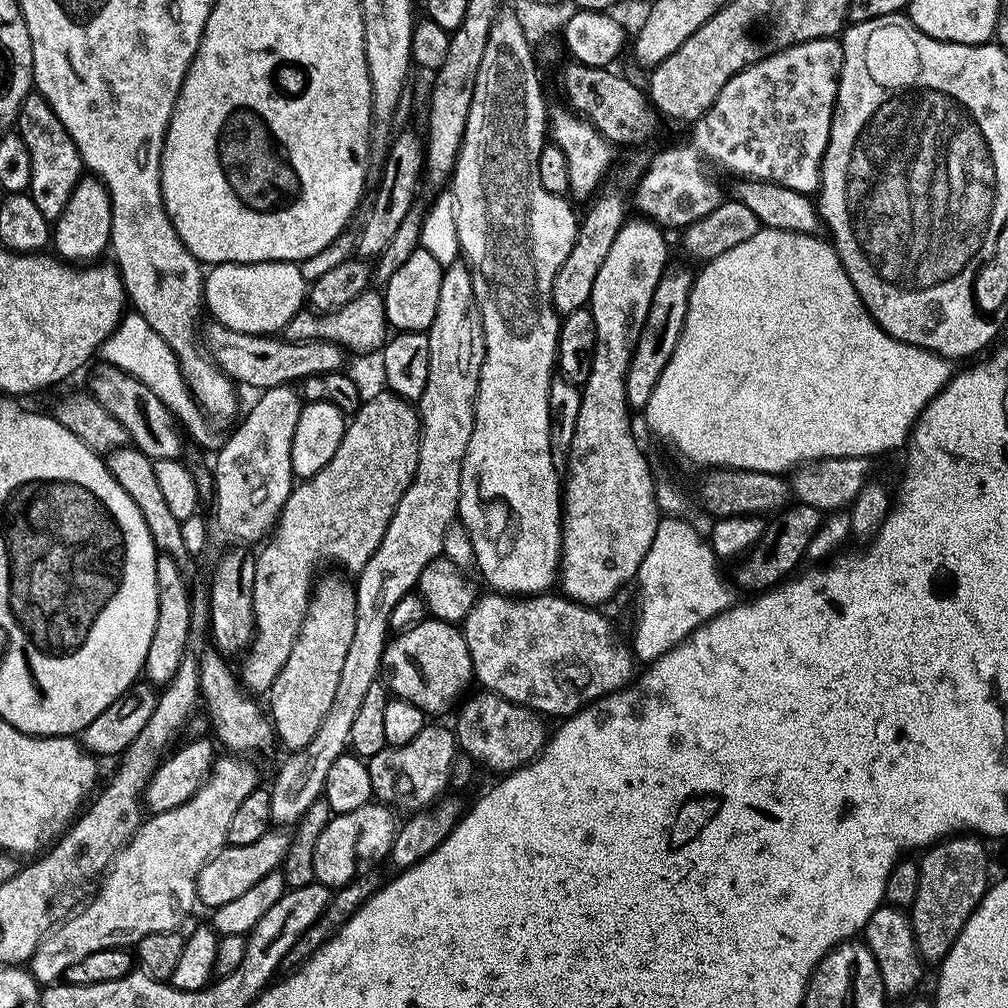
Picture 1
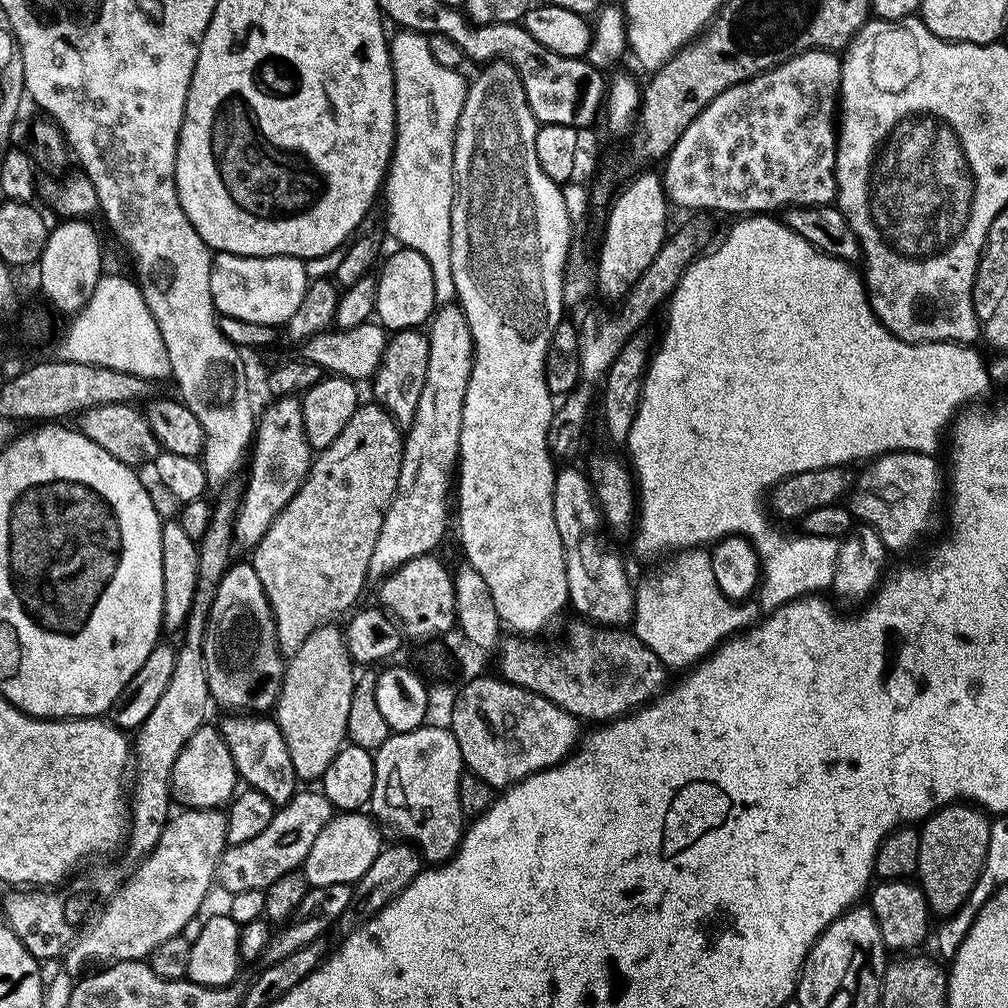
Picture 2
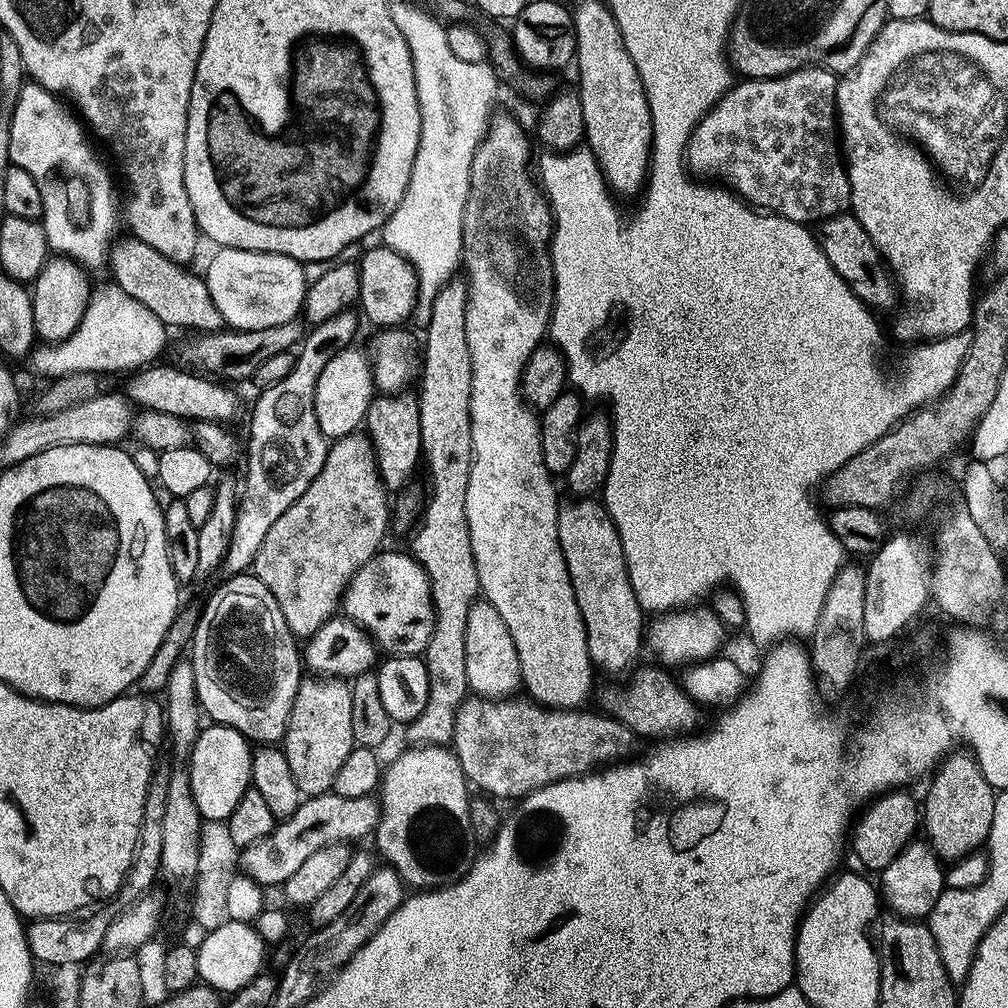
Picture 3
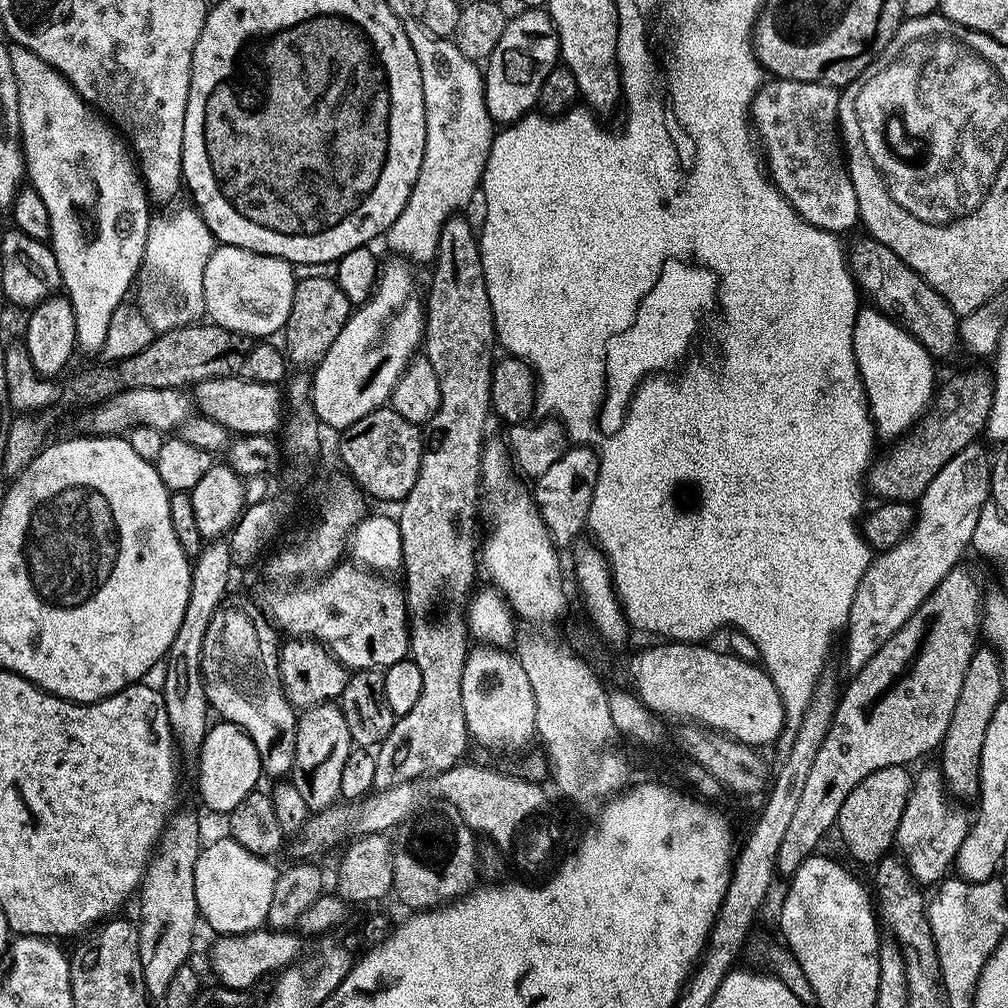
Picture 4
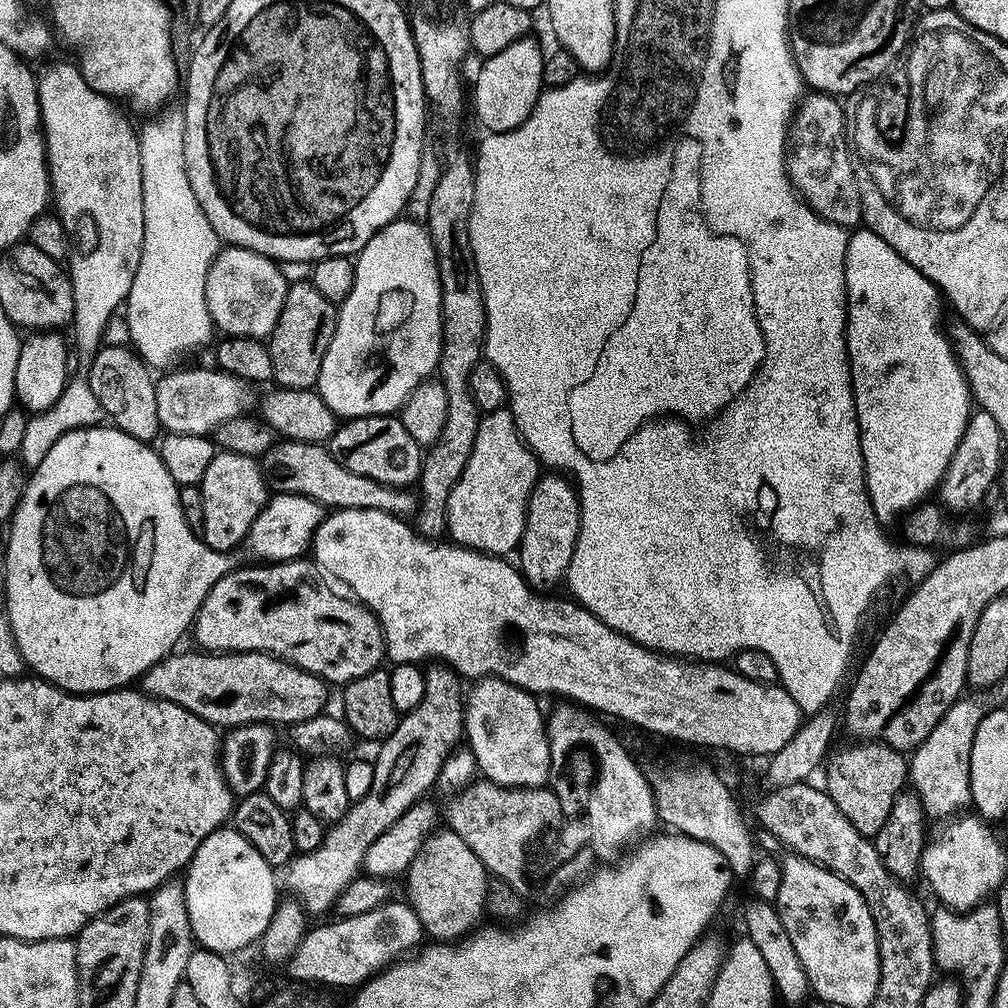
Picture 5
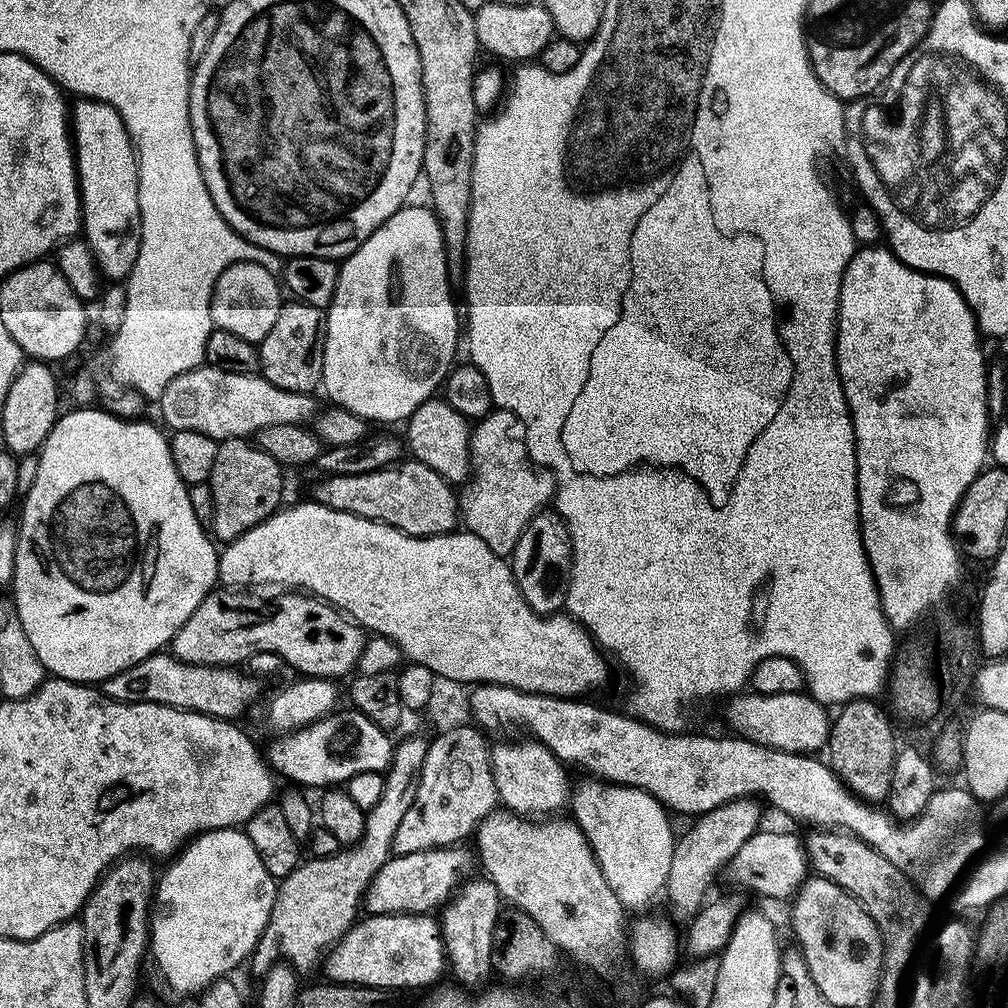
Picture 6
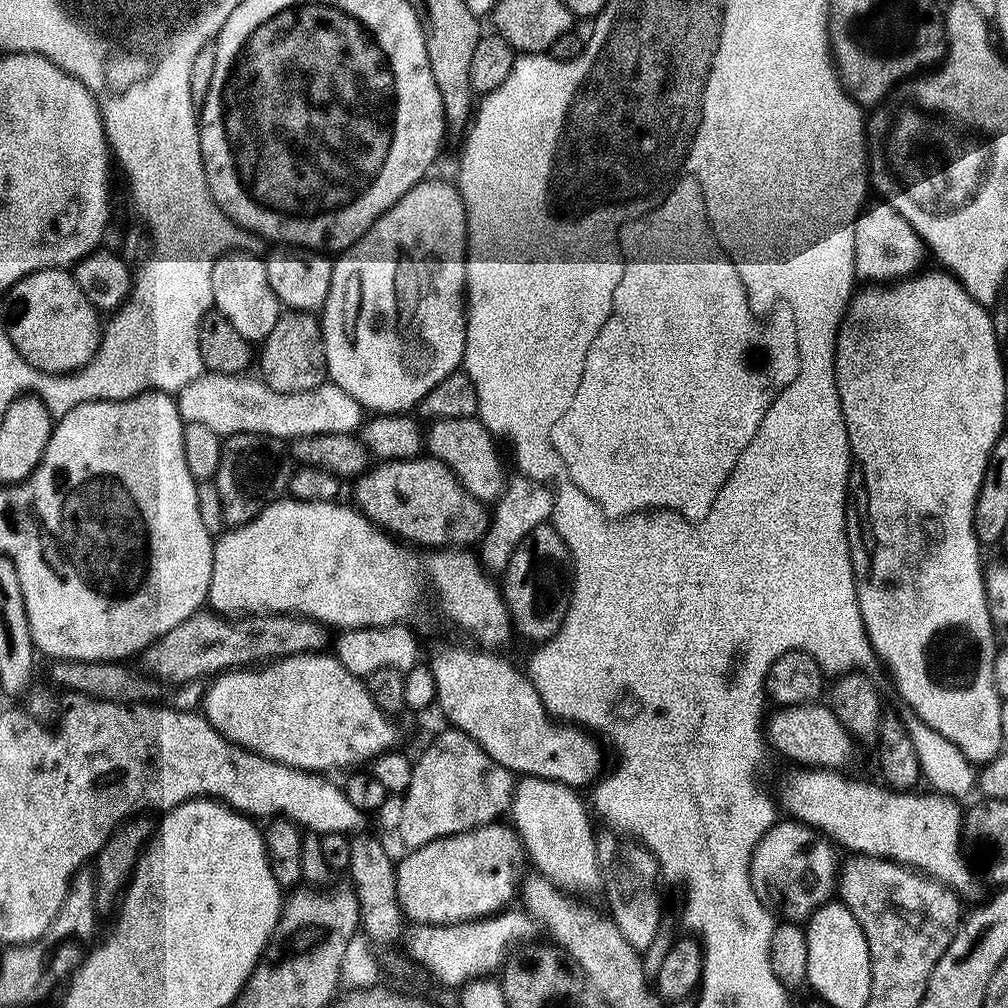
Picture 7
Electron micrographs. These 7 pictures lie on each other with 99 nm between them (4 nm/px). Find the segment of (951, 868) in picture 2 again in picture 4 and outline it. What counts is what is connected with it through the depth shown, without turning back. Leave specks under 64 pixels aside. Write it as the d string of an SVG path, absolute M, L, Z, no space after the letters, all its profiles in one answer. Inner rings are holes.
M991 646L977 647L972 653L970 664L966 666L966 678L962 678L962 694L958 694L958 706L954 706L954 714L950 718L950 726L946 730L944 740L938 749L938 767L944 778L944 783L951 795L975 797L980 791L980 755L984 745L984 735L990 726L990 718L994 710L1005 699L1006 689L1002 686L1002 670L1000 658L996 649Z

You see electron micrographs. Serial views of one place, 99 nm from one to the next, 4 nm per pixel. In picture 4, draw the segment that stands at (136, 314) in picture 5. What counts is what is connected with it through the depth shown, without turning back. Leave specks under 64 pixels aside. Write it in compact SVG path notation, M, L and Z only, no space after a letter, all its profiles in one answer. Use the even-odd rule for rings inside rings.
M187 207L180 208L169 216L160 216L157 220L155 217L148 225L138 304L156 334L189 323L193 316L188 308L199 309L202 304L202 274L214 247L214 237L195 207ZM176 299L180 299L188 308L172 304Z

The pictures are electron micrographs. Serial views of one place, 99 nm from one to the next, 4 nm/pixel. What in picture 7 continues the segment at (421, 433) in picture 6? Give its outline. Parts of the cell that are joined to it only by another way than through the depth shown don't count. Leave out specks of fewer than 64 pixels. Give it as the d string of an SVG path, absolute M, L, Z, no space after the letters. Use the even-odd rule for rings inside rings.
M476 416L433 420L427 425L424 447L427 455L442 462L462 482L466 494L478 498L486 506L499 500L506 487L504 464L500 461L497 441L488 427Z

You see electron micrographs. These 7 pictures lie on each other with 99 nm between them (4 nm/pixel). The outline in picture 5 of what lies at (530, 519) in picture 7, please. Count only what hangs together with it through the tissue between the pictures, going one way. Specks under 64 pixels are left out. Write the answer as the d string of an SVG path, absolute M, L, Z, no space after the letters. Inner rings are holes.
M507 407L493 412L485 412L478 422L478 434L474 434L474 446L470 450L470 458L448 495L444 507L446 532L455 543L465 548L474 548L478 552L486 552L490 556L507 557L507 552L515 553L520 546L524 533L524 519L528 513L528 499L534 490L537 480L542 475L542 465L536 459L532 449L525 444Z

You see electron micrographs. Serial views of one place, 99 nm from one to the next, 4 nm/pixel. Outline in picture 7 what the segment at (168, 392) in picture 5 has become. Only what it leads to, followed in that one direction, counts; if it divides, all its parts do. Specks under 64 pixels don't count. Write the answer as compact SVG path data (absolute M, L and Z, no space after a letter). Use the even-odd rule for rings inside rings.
M205 371L194 378L194 382L182 386L175 393L180 419L185 424L198 422L214 430L214 434L221 438L249 432L259 436L274 436L285 442L291 442L298 436L355 433L366 419L365 409L337 384L325 382L302 394L278 394L267 388L263 380L248 378L244 374L227 376Z

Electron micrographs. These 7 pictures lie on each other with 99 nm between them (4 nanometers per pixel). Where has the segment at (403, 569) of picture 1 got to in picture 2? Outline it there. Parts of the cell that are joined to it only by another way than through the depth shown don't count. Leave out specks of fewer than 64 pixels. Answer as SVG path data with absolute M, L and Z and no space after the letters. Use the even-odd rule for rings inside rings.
M453 302L437 307L426 332L429 340L429 369L426 371L426 382L418 402L416 416L404 436L404 457L398 476L398 486L382 530L378 534L378 543L374 545L374 554L370 554L368 579L379 582L391 572L396 572L414 558L427 556L437 551L436 547L444 540L448 532L448 499L454 496L454 477L460 463L460 439L462 438L462 412L466 402L466 392L472 374L474 349L470 322L467 321L464 309Z

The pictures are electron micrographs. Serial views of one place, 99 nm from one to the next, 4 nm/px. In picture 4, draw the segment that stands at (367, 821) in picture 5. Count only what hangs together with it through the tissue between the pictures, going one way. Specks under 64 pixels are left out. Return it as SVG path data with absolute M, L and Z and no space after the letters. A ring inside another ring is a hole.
M444 612L429 624L411 625L410 658L422 670L422 694L412 709L397 719L375 753L380 788L419 781L427 772L442 773L465 759L470 737L462 710L462 666L466 666L469 651L469 630L463 615Z

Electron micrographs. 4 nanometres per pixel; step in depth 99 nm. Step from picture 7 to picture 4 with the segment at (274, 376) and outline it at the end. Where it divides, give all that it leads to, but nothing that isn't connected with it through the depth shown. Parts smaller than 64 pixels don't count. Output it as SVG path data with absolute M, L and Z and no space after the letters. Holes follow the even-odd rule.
M308 276L297 279L294 286L294 302L290 306L290 314L286 318L282 329L284 336L283 351L293 365L309 364L315 366L321 358L334 346L334 338L342 334L342 326L352 315L354 305L342 294L335 279L328 276Z

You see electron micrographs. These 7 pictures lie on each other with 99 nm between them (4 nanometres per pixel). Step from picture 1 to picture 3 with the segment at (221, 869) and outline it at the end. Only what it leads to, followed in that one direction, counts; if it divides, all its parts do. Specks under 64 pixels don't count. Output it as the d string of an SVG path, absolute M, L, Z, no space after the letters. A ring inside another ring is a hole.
M331 790L320 796L309 796L301 799L298 810L294 810L290 818L279 821L271 834L243 849L239 853L238 864L243 875L250 877L254 883L261 886L282 886L292 874L301 869L310 855L332 844L353 842L363 836L371 837L379 821L380 806L372 796L342 798Z

